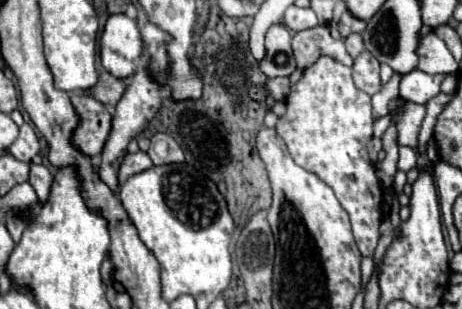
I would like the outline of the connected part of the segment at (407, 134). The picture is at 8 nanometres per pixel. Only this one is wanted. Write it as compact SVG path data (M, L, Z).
M396 97L400 105L390 111L392 115L392 125L398 131L396 143L400 147L418 147L418 133L420 125L426 117L426 105L416 105L412 101L406 101L402 97Z

